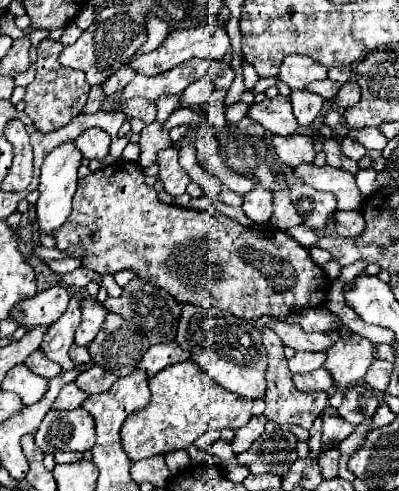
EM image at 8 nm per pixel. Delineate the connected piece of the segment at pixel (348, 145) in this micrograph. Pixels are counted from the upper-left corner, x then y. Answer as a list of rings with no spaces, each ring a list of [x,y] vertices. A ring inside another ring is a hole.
[[[342,138],[342,150],[344,150],[344,154],[346,156],[350,156],[350,158],[354,158],[354,160],[360,160],[364,154],[366,154],[366,148],[360,144],[360,142],[356,142],[356,140],[352,140],[352,138]]]

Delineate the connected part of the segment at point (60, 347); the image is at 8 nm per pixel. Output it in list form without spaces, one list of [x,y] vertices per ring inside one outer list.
[[[74,294],[72,298],[70,298],[70,304],[68,304],[68,310],[62,314],[62,318],[58,320],[58,322],[54,322],[48,330],[46,330],[46,334],[44,334],[44,340],[42,340],[42,350],[44,350],[44,354],[52,360],[52,362],[58,362],[60,366],[62,366],[62,372],[64,370],[70,370],[70,368],[82,368],[82,372],[84,370],[88,370],[88,368],[84,368],[82,364],[76,364],[76,362],[72,362],[70,360],[70,356],[68,356],[68,348],[72,346],[72,342],[74,342],[74,332],[76,332],[76,326],[80,324],[80,300],[82,300],[82,296],[80,294]]]

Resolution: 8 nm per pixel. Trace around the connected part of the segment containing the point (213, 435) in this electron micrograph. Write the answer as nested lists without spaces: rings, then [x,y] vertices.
[[[206,432],[206,434],[202,434],[194,444],[196,444],[200,450],[208,452],[208,450],[210,450],[210,446],[212,446],[218,438],[220,438],[220,432]]]

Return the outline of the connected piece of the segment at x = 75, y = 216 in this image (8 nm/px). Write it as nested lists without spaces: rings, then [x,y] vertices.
[[[116,160],[114,164],[104,166],[98,172],[90,172],[88,176],[78,180],[78,190],[74,194],[74,210],[66,218],[62,228],[58,228],[58,232],[54,232],[54,240],[56,240],[56,248],[60,252],[64,252],[66,256],[72,256],[72,258],[80,258],[82,266],[88,268],[88,270],[94,270],[98,274],[116,274],[120,270],[132,270],[136,276],[148,280],[150,284],[154,284],[154,286],[158,286],[162,290],[166,290],[180,304],[196,304],[196,306],[202,306],[202,308],[220,308],[224,312],[232,312],[236,318],[242,318],[246,322],[254,322],[254,320],[258,320],[262,316],[272,316],[272,318],[284,320],[288,314],[292,314],[296,310],[318,308],[318,306],[324,306],[326,300],[328,300],[330,280],[328,280],[326,272],[320,266],[316,266],[312,262],[308,250],[304,246],[300,246],[298,242],[294,242],[290,236],[286,236],[286,232],[282,232],[282,230],[278,230],[274,226],[246,228],[246,226],[238,224],[236,220],[230,220],[224,214],[216,212],[214,208],[210,208],[210,210],[188,210],[188,208],[180,208],[180,206],[174,206],[174,204],[162,204],[158,200],[158,192],[154,188],[146,186],[144,172],[140,170],[140,166],[134,164],[134,162],[126,162],[126,160]]]

